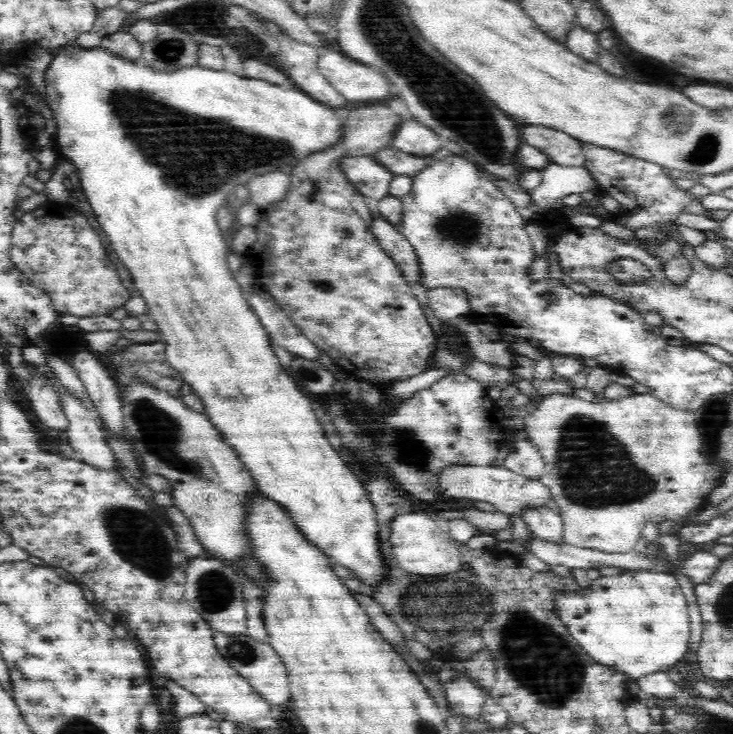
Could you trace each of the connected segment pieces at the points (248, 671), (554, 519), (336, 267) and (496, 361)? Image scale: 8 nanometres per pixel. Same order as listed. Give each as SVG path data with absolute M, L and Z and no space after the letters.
M220 631L213 634L218 652L229 662L229 665L254 687L266 702L272 704L284 704L290 700L290 684L288 684L288 672L282 664L280 656L270 648L270 644L260 644L254 638L245 634L229 635Z
M550 505L540 508L526 508L521 517L532 531L534 537L538 537L548 543L562 544L563 522L558 510Z
M385 102L353 104L347 112L340 143L304 157L291 172L286 196L261 210L255 226L257 241L246 253L257 287L268 292L274 302L320 351L326 352L350 379L388 384L422 374L436 352L436 334L423 308L408 287L394 260L380 247L370 230L379 200L362 195L342 174L339 161L346 156L368 156L392 143L402 117L386 108Z
M469 316L459 317L453 322L456 330L464 336L467 348L473 355L474 359L478 359L484 364L490 366L499 366L509 372L514 372L514 357L510 351L510 345L504 341L491 341L476 326L476 320Z

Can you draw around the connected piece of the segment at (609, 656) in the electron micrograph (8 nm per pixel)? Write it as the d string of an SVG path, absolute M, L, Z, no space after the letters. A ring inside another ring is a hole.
M626 570L626 574L620 575L602 575L602 578L592 584L588 590L584 590L584 594L588 596L574 596L574 591L581 593L581 588L579 590L572 590L570 594L572 596L558 596L558 602L556 602L556 613L558 613L558 618L562 619L562 623L566 625L570 634L578 640L578 644L592 656L592 659L596 660L596 663L606 665L607 667L612 667L618 672L625 672L628 674L632 680L644 676L646 674L652 674L658 671L667 671L668 666L672 664L677 664L685 657L686 652L688 652L688 640L690 640L690 617L688 615L688 602L686 601L686 596L682 592L682 588L674 574L667 572L656 572L649 570Z

